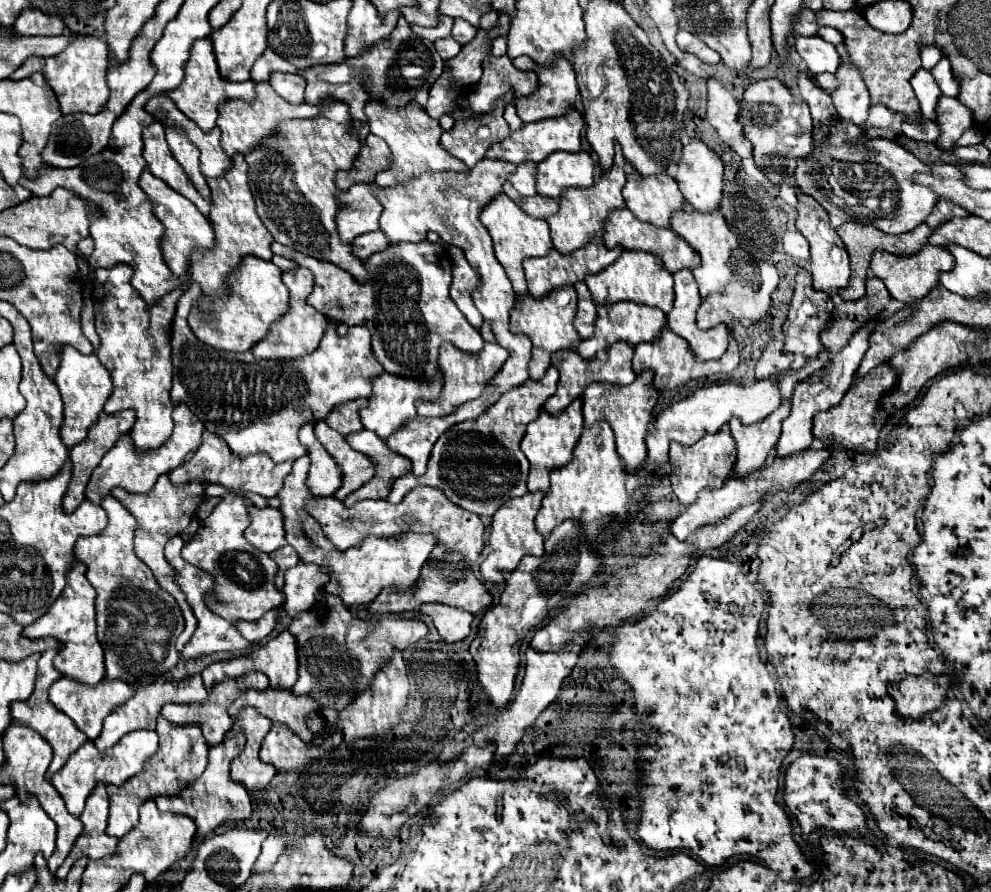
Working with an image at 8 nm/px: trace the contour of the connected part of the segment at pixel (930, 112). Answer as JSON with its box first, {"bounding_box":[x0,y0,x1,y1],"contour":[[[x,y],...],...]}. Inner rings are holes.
{"bounding_box":[911,69,941,119],"contour":[[[917,69],[915,75],[911,77],[911,85],[921,103],[923,115],[929,119],[935,119],[935,105],[937,105],[941,91],[939,91],[933,75],[927,69]]]}

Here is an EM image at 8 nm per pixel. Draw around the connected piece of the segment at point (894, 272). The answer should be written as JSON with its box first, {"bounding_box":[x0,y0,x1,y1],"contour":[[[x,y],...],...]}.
{"bounding_box":[871,245,955,305],"contour":[[[925,245],[917,255],[909,257],[897,257],[885,251],[877,251],[871,261],[871,271],[875,273],[875,277],[879,277],[887,285],[887,291],[893,299],[905,305],[921,301],[923,295],[927,295],[931,289],[935,289],[935,285],[939,285],[939,273],[951,271],[953,267],[955,259],[951,257],[951,253],[943,247],[933,247],[933,245]]]}

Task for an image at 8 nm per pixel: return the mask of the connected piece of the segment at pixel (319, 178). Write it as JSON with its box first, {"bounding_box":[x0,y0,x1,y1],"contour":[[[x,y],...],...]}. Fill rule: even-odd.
{"bounding_box":[245,101,369,283],"contour":[[[331,101],[327,105],[327,109],[321,109],[321,115],[315,119],[283,121],[283,125],[279,125],[279,137],[269,139],[259,149],[251,151],[245,157],[245,161],[249,165],[249,187],[251,187],[251,193],[257,203],[257,215],[261,217],[263,225],[269,229],[273,239],[287,247],[293,247],[299,253],[309,255],[309,257],[339,265],[341,269],[351,273],[357,283],[367,283],[369,269],[367,269],[365,261],[359,259],[357,255],[353,255],[351,243],[341,241],[341,237],[337,233],[337,225],[335,225],[335,217],[343,205],[335,195],[339,191],[335,177],[339,171],[349,171],[353,167],[353,161],[361,149],[359,139],[349,133],[349,125],[351,125],[351,119],[347,113],[347,105],[343,105],[343,103],[339,105],[339,103]]]}

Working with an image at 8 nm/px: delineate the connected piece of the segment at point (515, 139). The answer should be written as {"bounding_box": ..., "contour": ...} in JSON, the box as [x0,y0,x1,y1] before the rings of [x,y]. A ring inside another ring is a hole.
{"bounding_box":[487,111,583,165],"contour":[[[569,111],[563,117],[557,119],[547,119],[547,121],[535,121],[535,123],[525,123],[519,131],[513,131],[507,141],[493,145],[487,151],[487,159],[499,159],[499,161],[509,161],[515,165],[521,163],[541,163],[545,161],[551,153],[555,151],[569,151],[569,153],[579,153],[581,151],[581,129],[583,129],[583,119],[579,111]]]}

